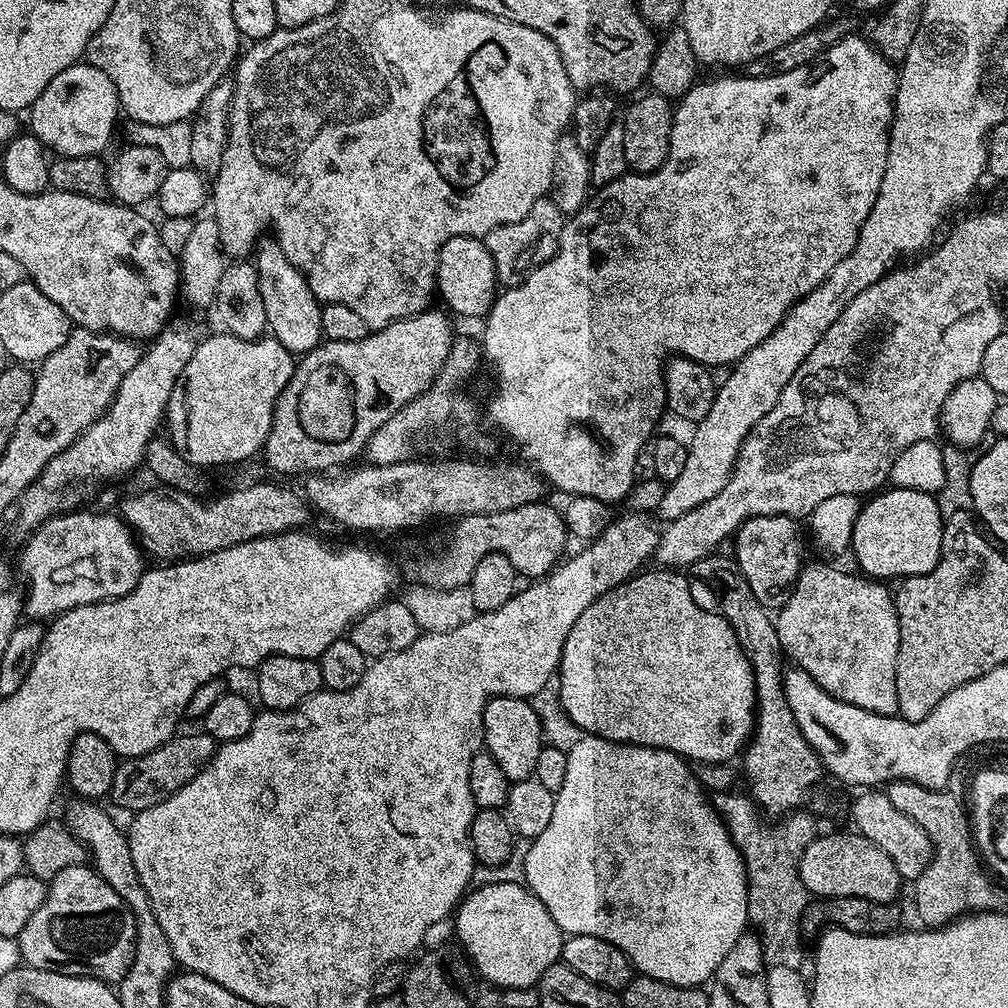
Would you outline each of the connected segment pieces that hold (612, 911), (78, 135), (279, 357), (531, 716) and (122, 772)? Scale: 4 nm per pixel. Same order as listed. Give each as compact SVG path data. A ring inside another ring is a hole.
M584 734L581 740L575 742L573 748L568 751L568 757L566 758L566 779L562 781L562 786L554 795L556 797L554 815L550 817L550 823L547 824L546 830L542 830L542 834L538 834L535 840L527 845L528 853L522 856L522 865L523 883L538 897L542 902L542 906L546 906L546 910L550 910L550 918L554 918L554 922L558 922L561 932L568 936L590 934L594 938L602 938L606 942L618 946L618 950L622 950L622 954L626 954L626 958L632 963L633 969L641 976L649 976L650 978L661 980L667 984L673 984L679 988L700 988L707 985L712 977L716 975L718 966L722 966L722 958L726 958L726 954L730 954L730 949L734 947L734 942L738 942L738 938L745 935L746 929L749 927L750 923L747 912L748 878L744 860L740 856L740 852L736 848L727 826L713 807L713 801L706 795L705 789L701 788L700 783L696 781L696 776L692 772L689 761L685 760L683 756L668 752L665 748L647 748L641 744L619 744L613 740L603 740L600 736Z
M81 62L72 64L62 74L38 94L38 98L32 103L30 115L32 115L31 135L38 137L45 149L51 150L57 157L62 156L100 156L103 148L112 140L112 131L116 128L116 115L121 115L120 99L114 90L114 82L102 74L93 64Z
M219 334L220 336L208 336L197 343L194 354L190 358L190 362L186 362L186 366L182 370L182 374L178 378L178 382L174 386L174 390L170 394L170 402L168 403L168 411L166 413L166 428L170 433L170 439L176 451L184 457L190 464L199 466L201 469L207 470L215 464L240 464L243 460L248 460L252 455L259 453L264 447L266 438L272 429L272 415L276 409L276 400L282 394L282 390L290 382L290 378L294 374L297 361L294 359L293 353L286 350L286 346L282 346L282 342L271 338L261 338L258 340L243 340L237 336L227 334Z
M495 696L484 707L483 747L502 766L509 782L531 780L538 766L538 754L545 748L542 726L529 701L522 696Z
M177 734L162 746L150 750L150 754L121 759L116 765L110 800L118 807L125 808L128 814L135 814L182 790L182 786L186 786L190 778L194 778L208 765L218 747L218 742L213 736L199 735Z

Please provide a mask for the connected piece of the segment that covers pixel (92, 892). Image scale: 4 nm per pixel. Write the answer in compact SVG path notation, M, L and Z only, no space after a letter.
M87 863L78 866L66 866L48 884L48 893L38 906L37 912L22 926L18 937L21 961L29 968L57 972L67 976L89 976L101 980L109 986L119 985L122 978L126 978L126 970L130 970L130 962L134 962L136 949L136 919L134 914L118 898L114 886L106 882Z

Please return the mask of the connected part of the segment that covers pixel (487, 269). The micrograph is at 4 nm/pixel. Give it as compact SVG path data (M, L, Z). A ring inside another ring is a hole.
M455 236L447 240L436 258L436 286L439 299L444 299L458 315L487 317L498 295L498 281L494 270L494 258L490 258L490 250L484 245L483 239L475 236Z

